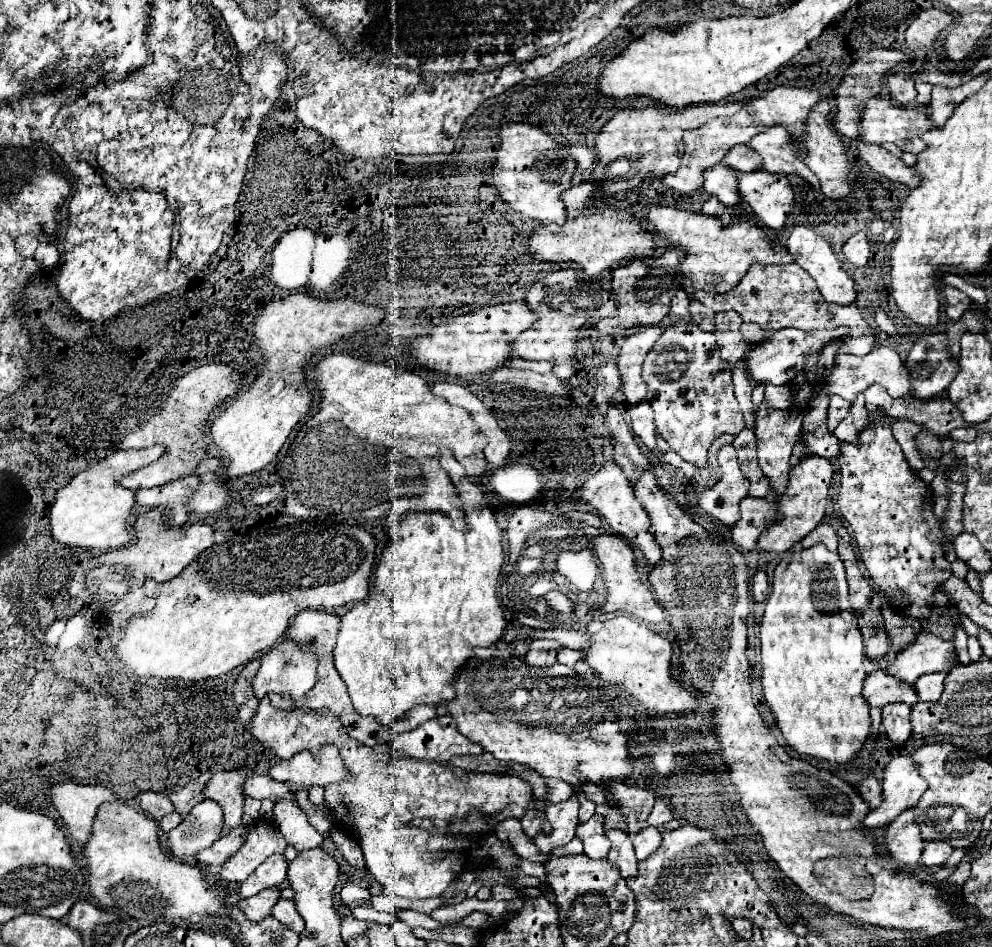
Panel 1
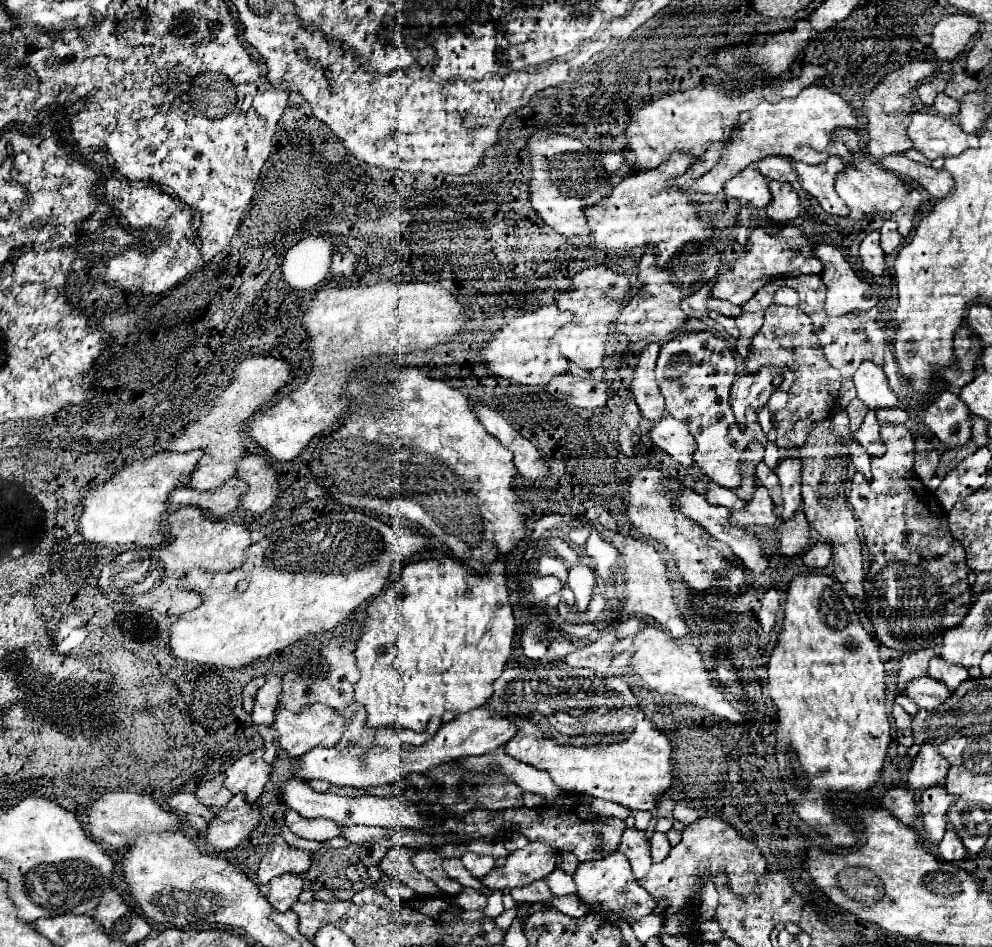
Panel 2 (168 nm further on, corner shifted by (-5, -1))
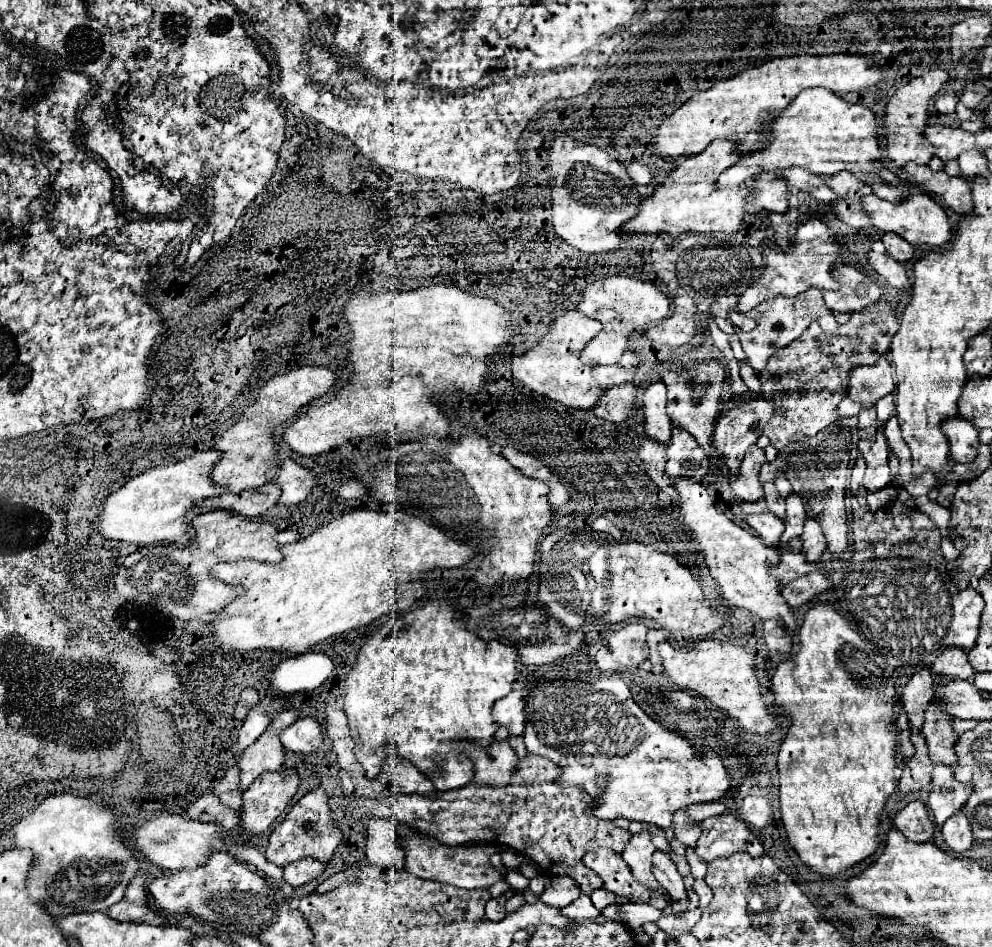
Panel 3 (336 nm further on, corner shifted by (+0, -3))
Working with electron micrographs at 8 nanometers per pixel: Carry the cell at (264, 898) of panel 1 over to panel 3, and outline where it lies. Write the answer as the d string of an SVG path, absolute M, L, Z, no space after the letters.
M299 859L291 865L285 865L285 881L293 887L305 885L311 879L319 877L325 871L327 863L319 861L319 859Z

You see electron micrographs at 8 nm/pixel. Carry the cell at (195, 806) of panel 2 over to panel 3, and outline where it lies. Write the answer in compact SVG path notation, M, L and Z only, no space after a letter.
M213 793L201 797L197 803L187 807L187 813L189 813L191 819L219 823L225 829L237 829L239 823L241 823L241 813L223 805Z

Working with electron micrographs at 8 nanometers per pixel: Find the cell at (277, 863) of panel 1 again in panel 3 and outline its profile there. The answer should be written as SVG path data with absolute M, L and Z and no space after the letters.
M317 787L309 793L305 793L285 815L283 821L275 825L275 829L269 835L269 845L267 845L267 859L275 865L289 865L297 859L305 857L315 857L319 861L329 861L337 845L343 841L343 831L335 825L333 811L329 807L329 797L323 787Z

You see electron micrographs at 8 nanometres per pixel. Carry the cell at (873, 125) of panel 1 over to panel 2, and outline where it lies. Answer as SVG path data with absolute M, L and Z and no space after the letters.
M912 113L906 133L912 147L930 161L960 155L966 149L976 147L976 135L964 133L950 117Z

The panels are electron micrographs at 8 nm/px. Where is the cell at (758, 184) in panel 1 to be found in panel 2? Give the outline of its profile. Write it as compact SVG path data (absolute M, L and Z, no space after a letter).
M768 181L772 201L766 207L766 213L772 221L776 223L786 223L798 217L800 213L800 199L792 183L782 183L782 181Z

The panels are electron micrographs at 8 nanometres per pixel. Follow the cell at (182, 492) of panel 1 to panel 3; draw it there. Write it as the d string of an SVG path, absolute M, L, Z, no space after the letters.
M269 483L267 487L261 487L259 491L241 491L241 493L225 493L219 497L199 501L199 507L203 509L229 509L239 511L239 515L257 517L261 513L267 513L277 505L281 497L281 487L275 483Z

